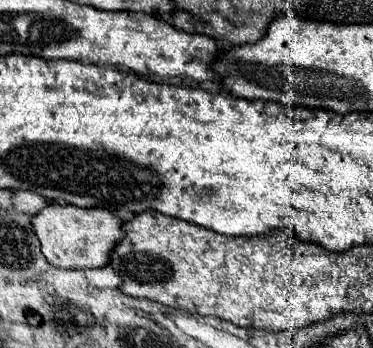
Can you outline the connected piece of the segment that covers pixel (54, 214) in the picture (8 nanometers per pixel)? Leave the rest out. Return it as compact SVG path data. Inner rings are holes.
M50 203L32 217L32 231L42 245L42 255L54 267L92 269L108 263L110 249L122 239L122 219L104 209L82 209L72 205Z

